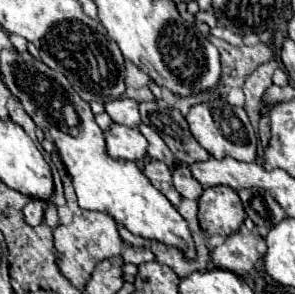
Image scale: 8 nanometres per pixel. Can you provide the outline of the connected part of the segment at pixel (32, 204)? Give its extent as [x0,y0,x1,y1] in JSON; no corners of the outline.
[24,199,46,227]

